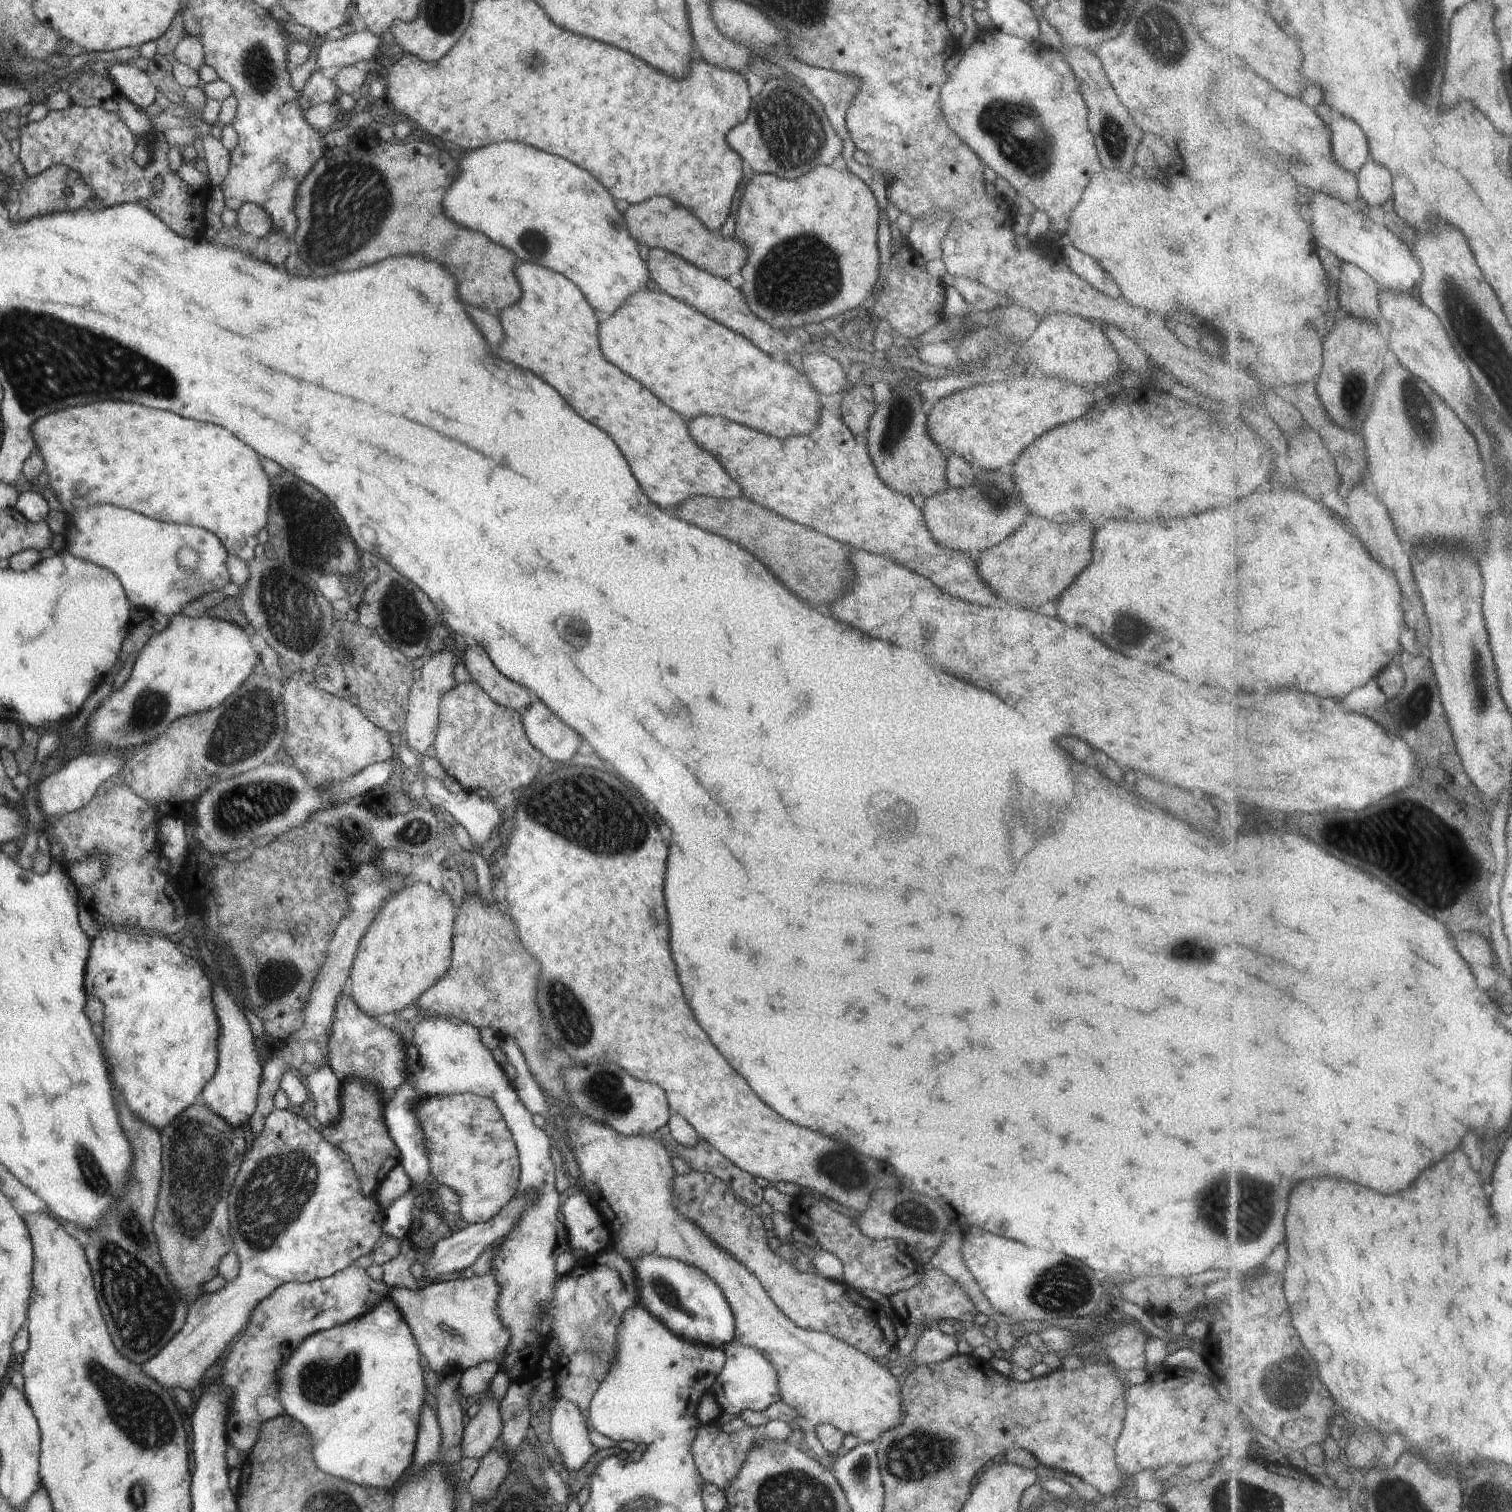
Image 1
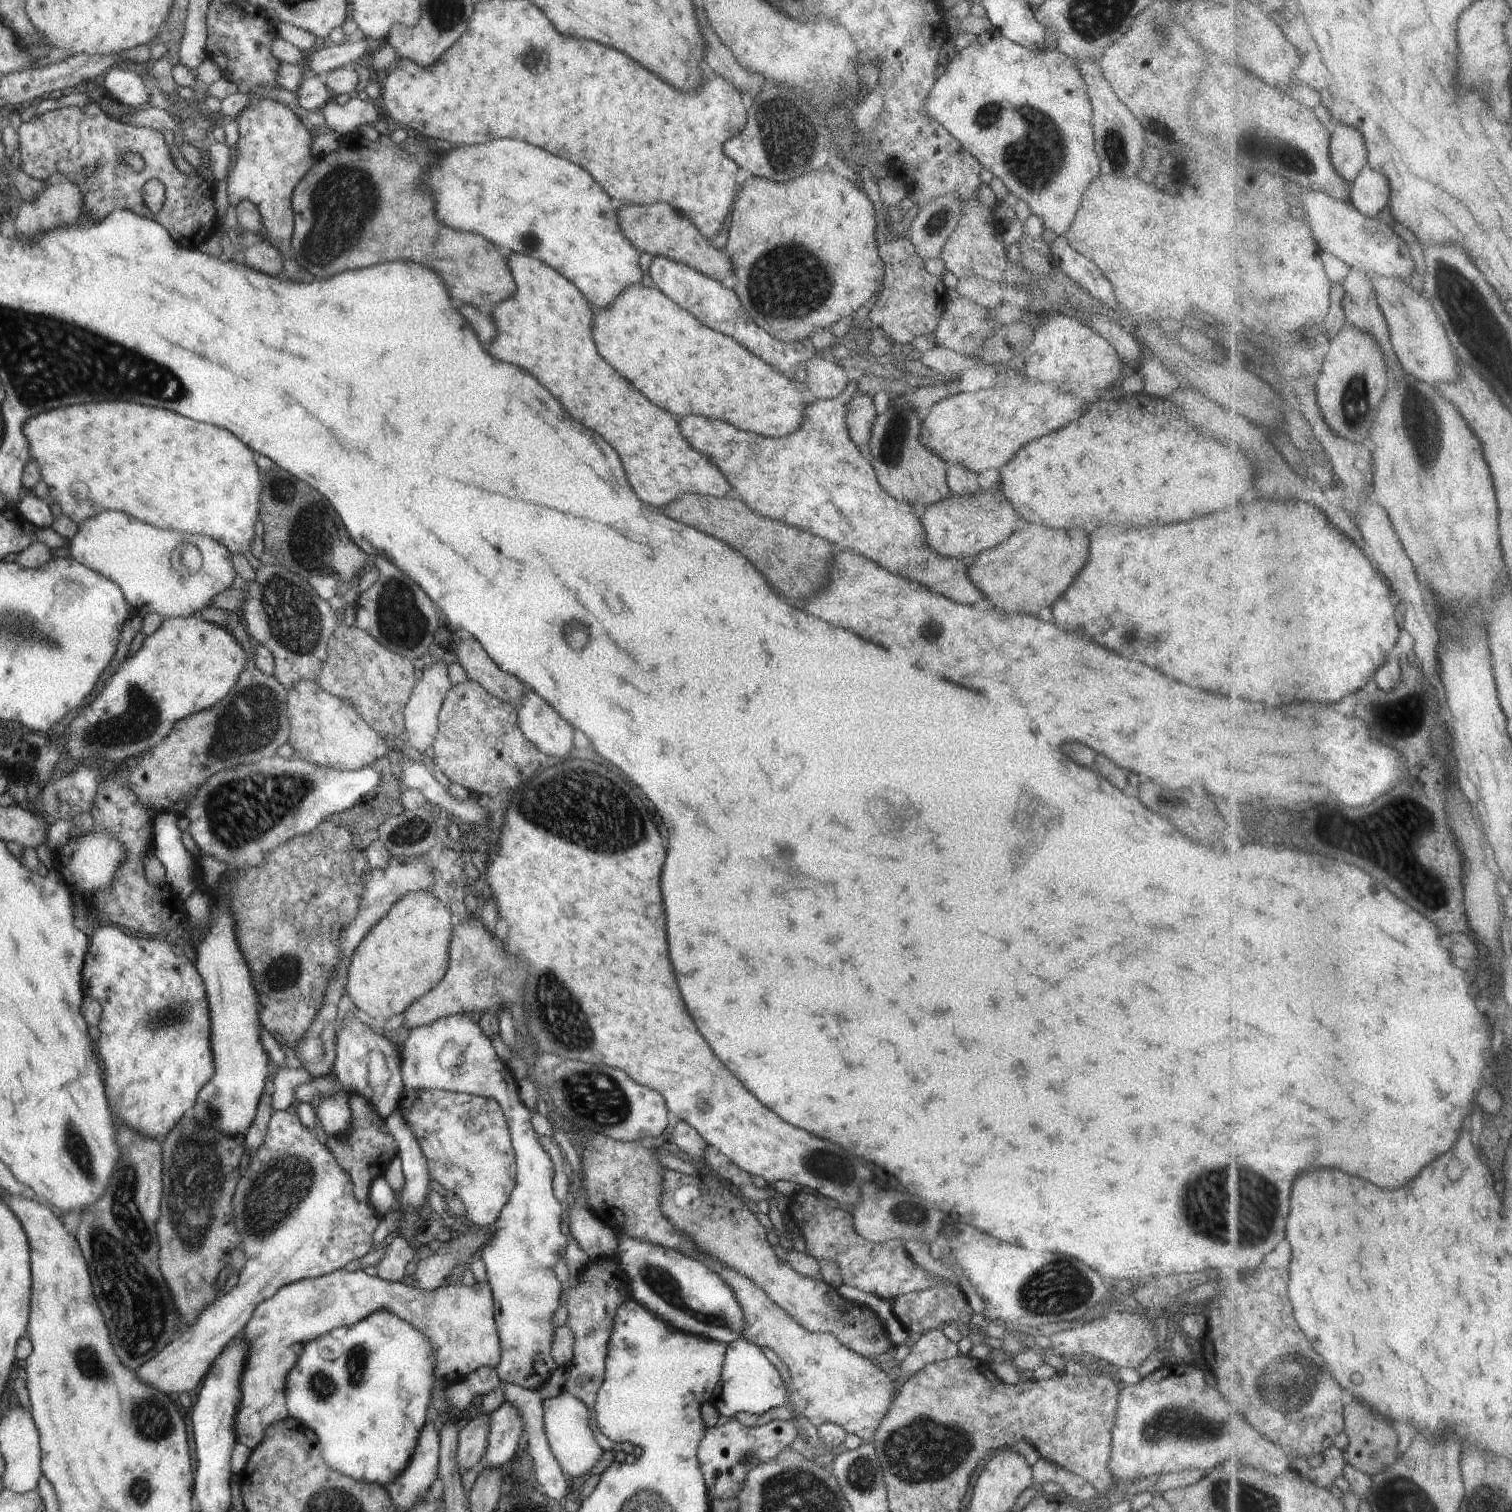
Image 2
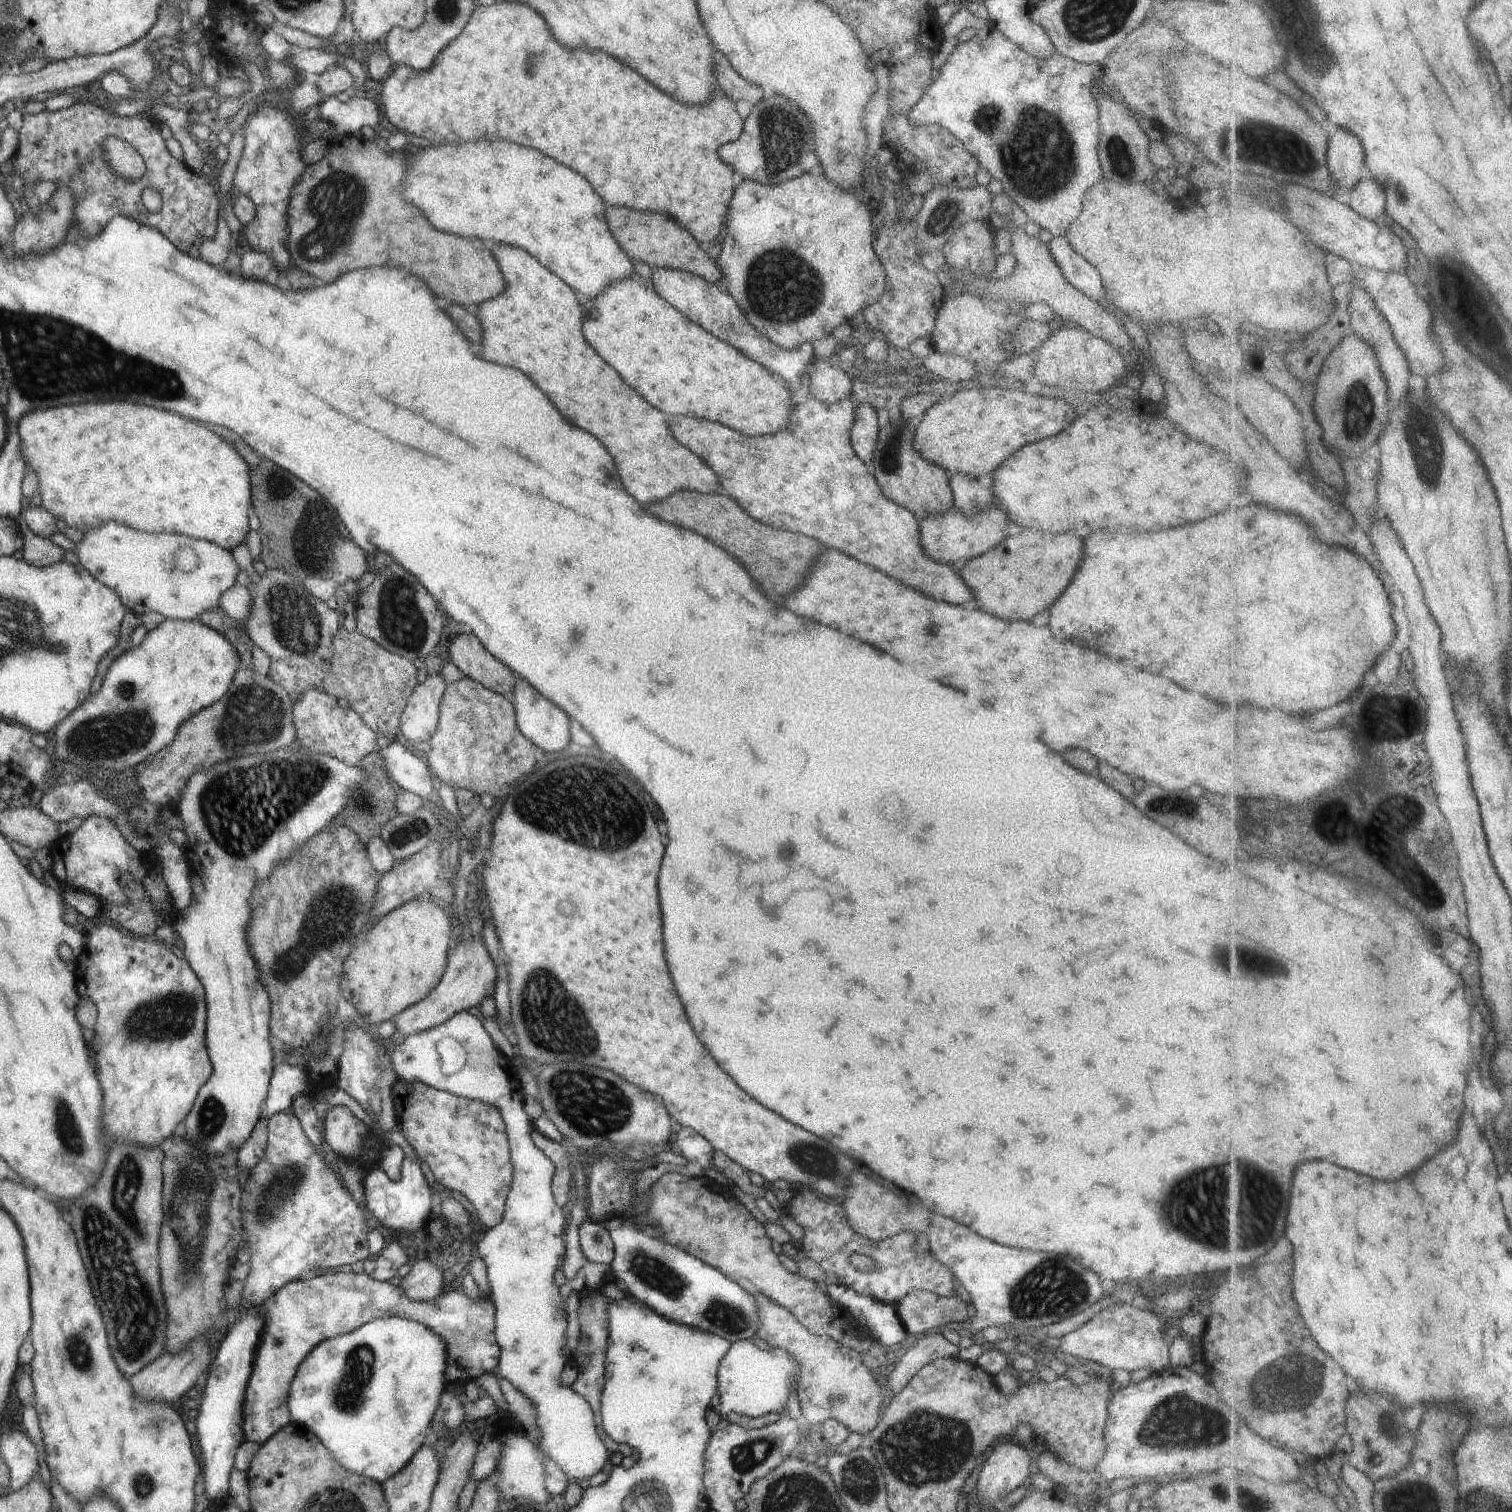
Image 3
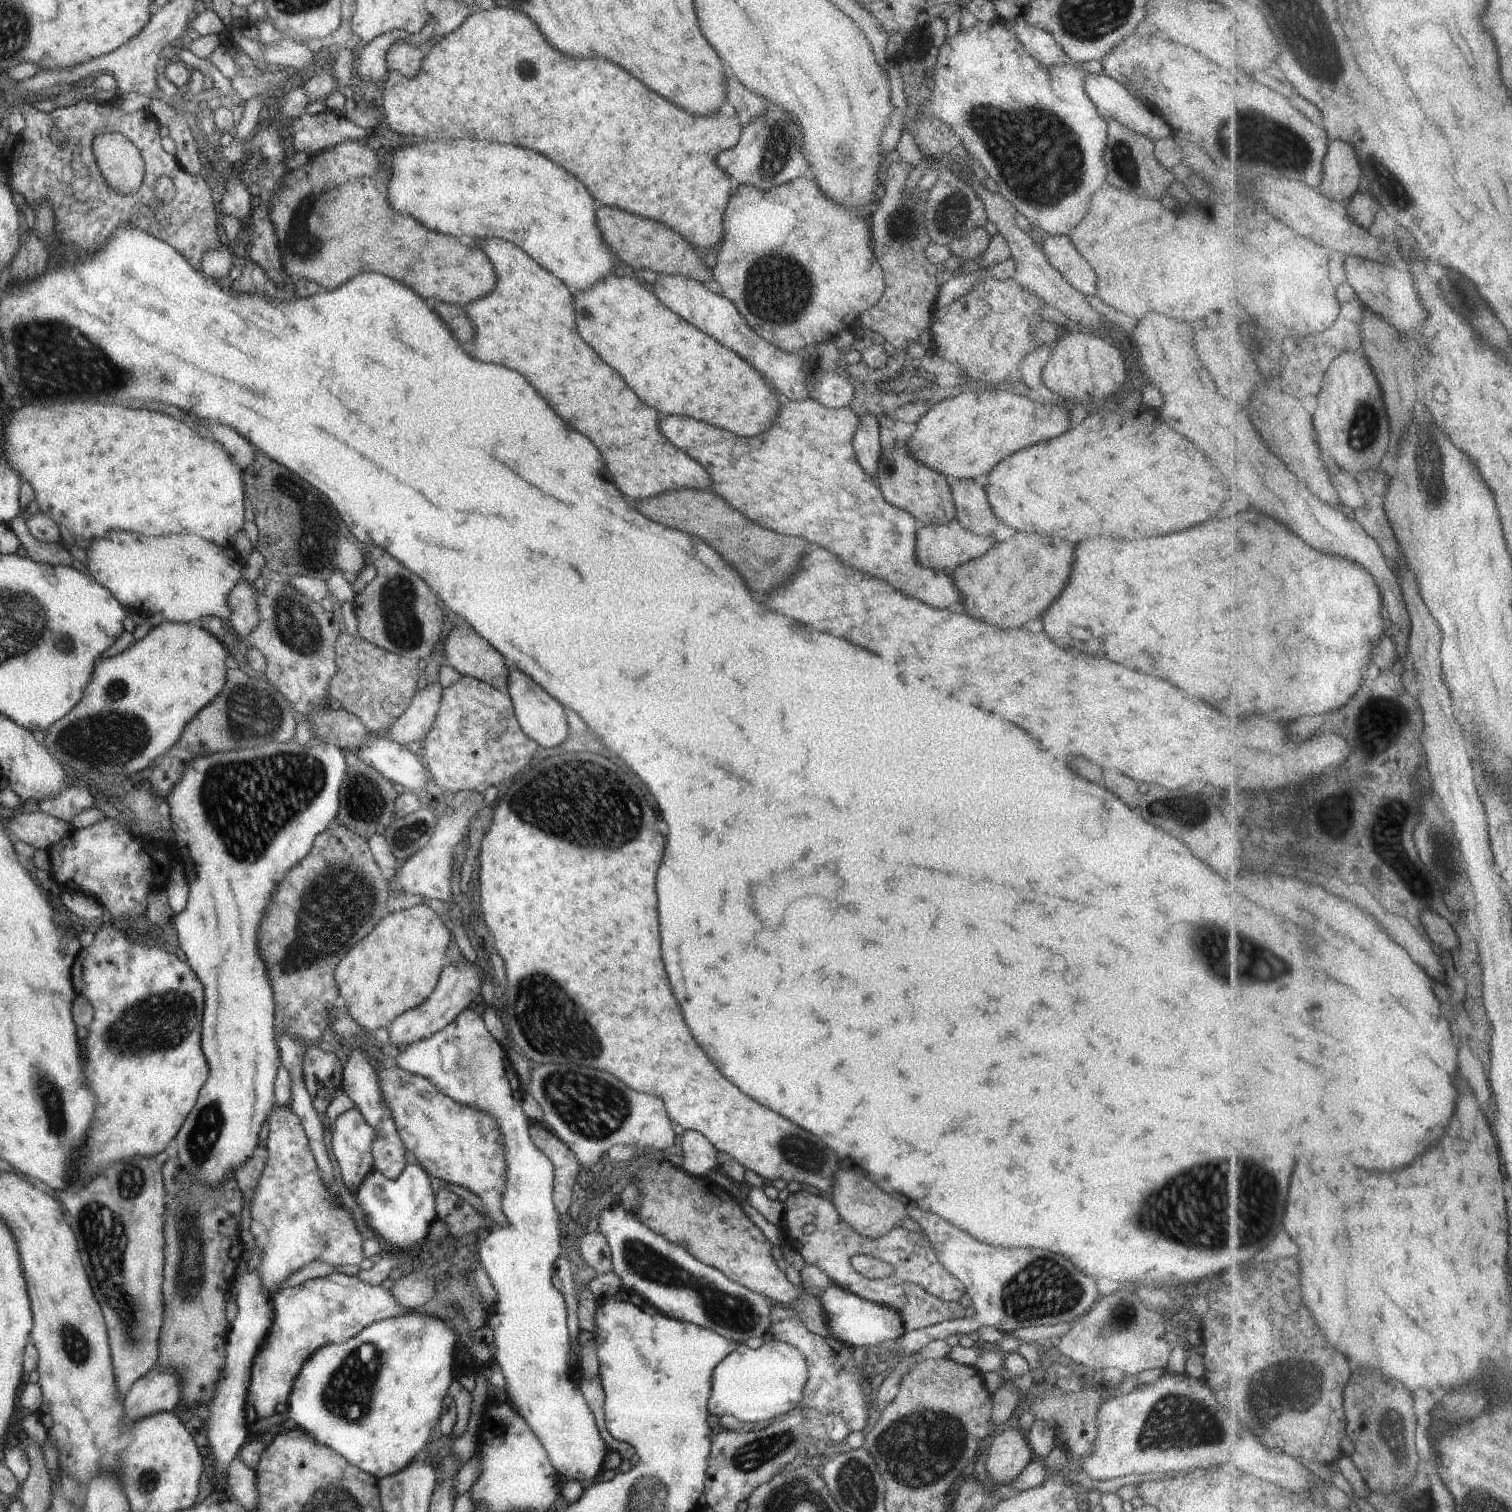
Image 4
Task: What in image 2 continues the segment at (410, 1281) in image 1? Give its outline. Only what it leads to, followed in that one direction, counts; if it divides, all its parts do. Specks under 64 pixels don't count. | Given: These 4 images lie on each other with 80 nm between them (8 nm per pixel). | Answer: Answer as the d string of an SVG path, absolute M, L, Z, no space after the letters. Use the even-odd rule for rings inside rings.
M410 1234L395 1237L386 1247L383 1258L377 1263L377 1276L391 1283L400 1283L404 1278L406 1264L412 1261L416 1245L410 1242Z

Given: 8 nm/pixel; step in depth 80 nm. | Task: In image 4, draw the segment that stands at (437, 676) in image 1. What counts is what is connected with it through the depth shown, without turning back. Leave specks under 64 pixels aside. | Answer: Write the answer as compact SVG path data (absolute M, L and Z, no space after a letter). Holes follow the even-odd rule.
M436 684L428 685L424 690L417 691L406 712L382 735L390 742L399 745L422 743L426 733L433 727L441 694Z

